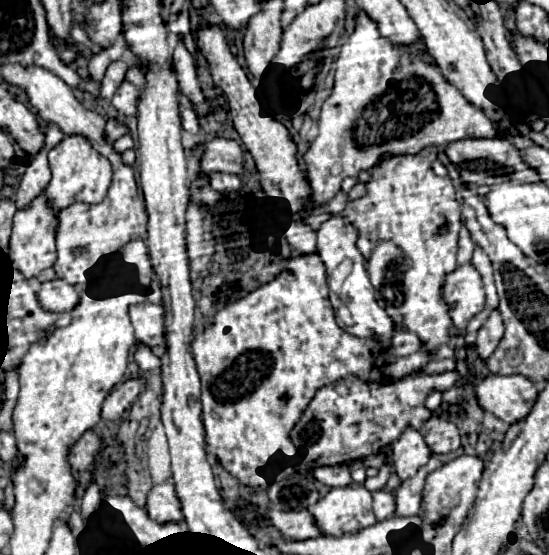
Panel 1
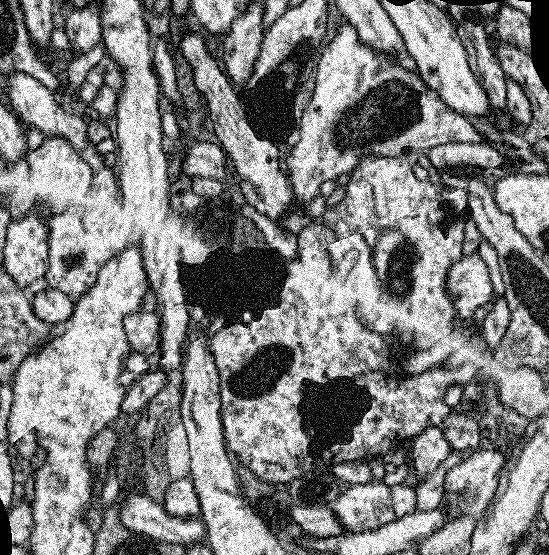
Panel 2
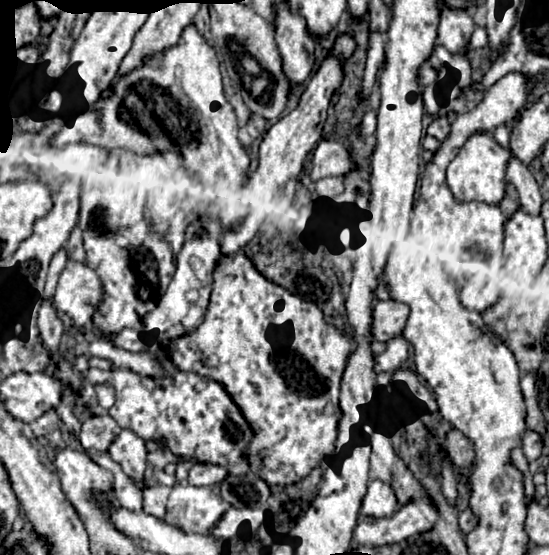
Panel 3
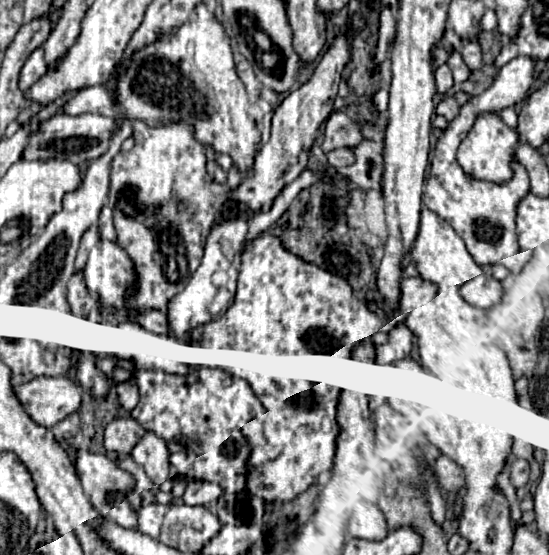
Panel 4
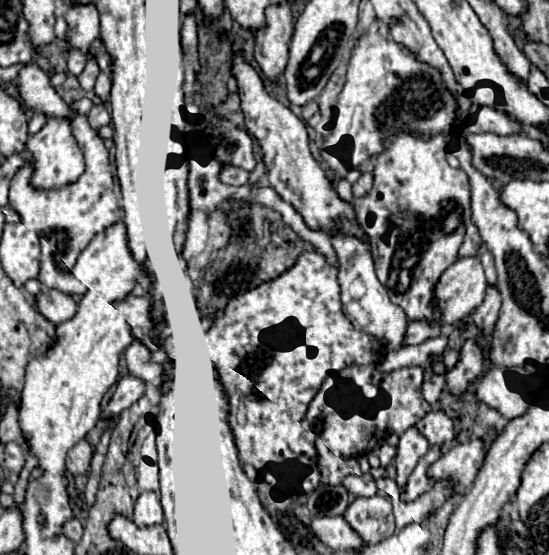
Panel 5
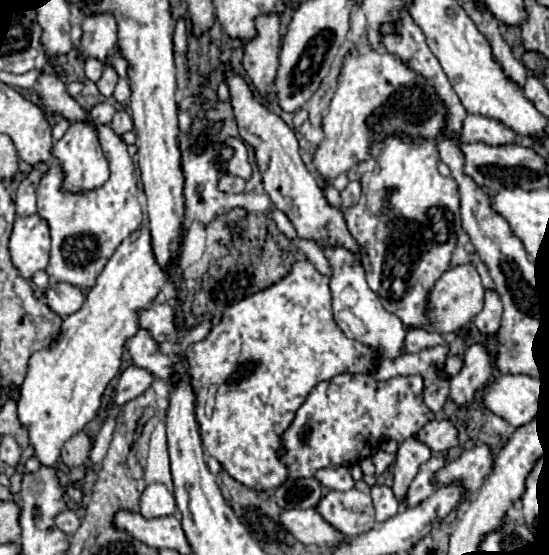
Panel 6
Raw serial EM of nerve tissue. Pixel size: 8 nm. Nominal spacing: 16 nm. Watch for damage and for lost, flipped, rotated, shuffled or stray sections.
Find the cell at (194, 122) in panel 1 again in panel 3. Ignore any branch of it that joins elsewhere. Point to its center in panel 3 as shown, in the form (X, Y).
(367, 127)

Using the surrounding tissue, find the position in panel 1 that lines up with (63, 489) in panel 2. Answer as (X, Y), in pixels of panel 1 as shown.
(44, 493)

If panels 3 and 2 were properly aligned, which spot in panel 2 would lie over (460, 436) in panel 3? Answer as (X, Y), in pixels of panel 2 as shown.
(98, 435)

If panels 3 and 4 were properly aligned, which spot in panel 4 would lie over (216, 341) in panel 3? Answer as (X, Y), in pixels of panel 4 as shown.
(245, 324)

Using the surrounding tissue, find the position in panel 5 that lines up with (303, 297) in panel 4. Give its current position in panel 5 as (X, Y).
(273, 314)

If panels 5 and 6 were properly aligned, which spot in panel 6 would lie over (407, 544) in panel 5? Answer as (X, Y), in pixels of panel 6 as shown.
(389, 537)

